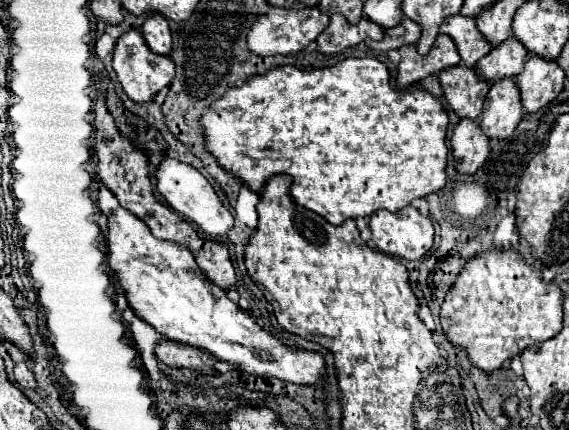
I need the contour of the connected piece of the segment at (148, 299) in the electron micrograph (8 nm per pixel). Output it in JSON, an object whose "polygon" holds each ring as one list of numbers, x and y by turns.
{"polygon":[[114,208,108,216,108,264,112,272,118,276,118,282,126,294,128,304,132,306,134,314,156,328,162,336,166,336,172,342,204,348,210,354,214,354,222,362,230,362,238,366,240,372,246,374,256,374,256,376,276,376,286,382,294,382,300,386,310,386,320,382,320,372,324,370,324,358,316,352,306,352,306,350,292,350,282,346,270,332,260,328,256,320,250,316,250,312,242,310,236,306,224,290,220,290,208,276,200,270,196,264,192,252,184,248,182,244,172,244,166,240,158,240,152,236,148,226,138,220,132,212,126,208]]}

